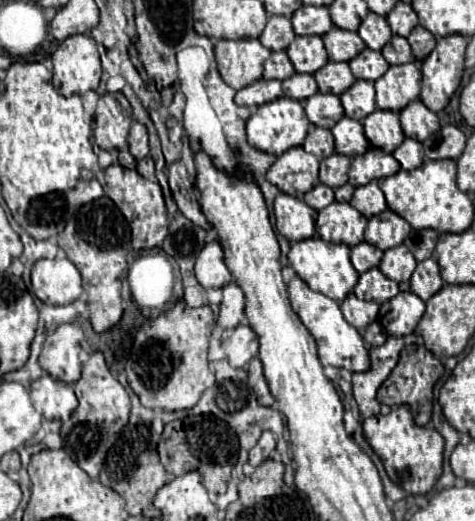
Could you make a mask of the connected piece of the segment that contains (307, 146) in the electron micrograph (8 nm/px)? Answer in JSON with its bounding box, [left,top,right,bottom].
[303,125,335,161]

